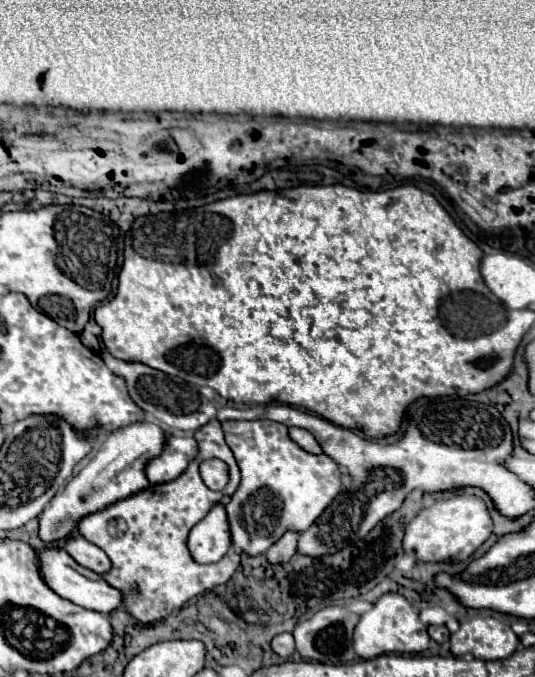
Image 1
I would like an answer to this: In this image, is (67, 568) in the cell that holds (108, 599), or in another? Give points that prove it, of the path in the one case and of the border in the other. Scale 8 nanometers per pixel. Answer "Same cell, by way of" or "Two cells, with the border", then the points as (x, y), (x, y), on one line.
Same cell, by way of (107, 599), (72, 574)

